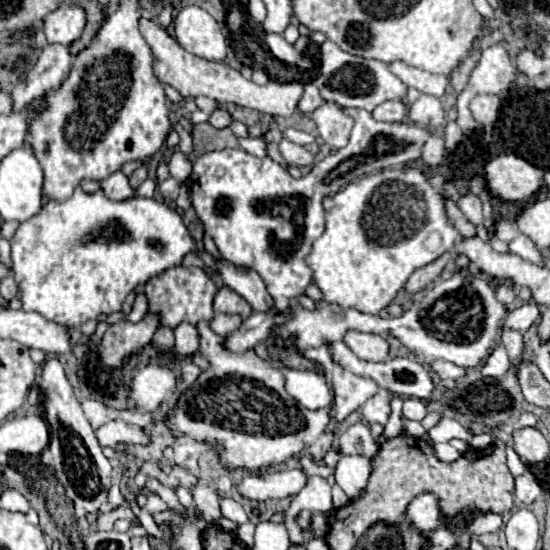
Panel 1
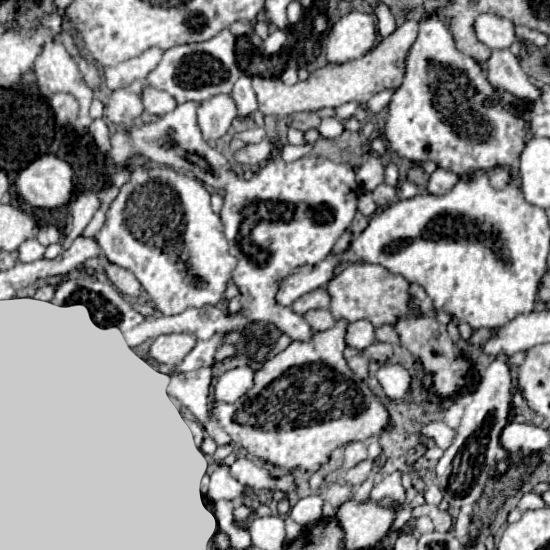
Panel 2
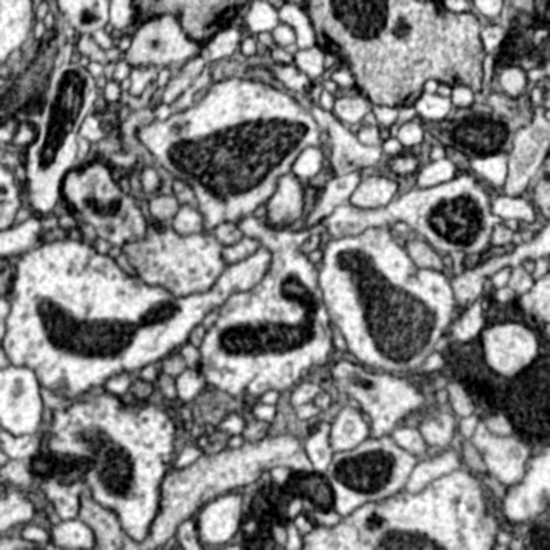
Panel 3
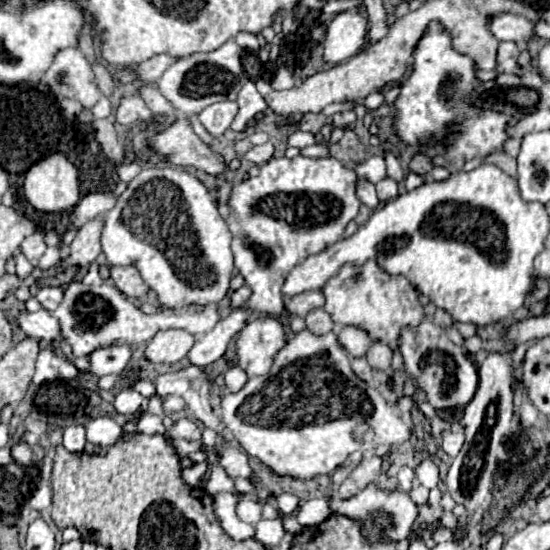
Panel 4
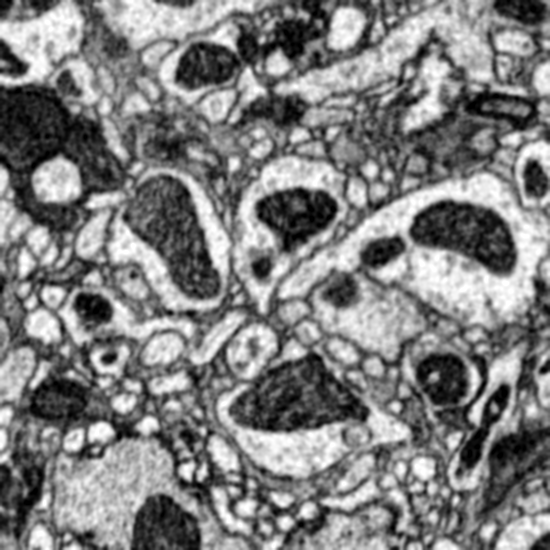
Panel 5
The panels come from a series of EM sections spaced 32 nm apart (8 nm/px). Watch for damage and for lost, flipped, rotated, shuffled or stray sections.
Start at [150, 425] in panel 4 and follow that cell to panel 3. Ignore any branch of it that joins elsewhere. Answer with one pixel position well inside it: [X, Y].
[385, 115]

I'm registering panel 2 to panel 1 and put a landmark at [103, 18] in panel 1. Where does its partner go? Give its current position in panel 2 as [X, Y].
[451, 23]

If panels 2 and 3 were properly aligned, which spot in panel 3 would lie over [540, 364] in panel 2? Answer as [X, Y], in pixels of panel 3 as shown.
[3, 209]

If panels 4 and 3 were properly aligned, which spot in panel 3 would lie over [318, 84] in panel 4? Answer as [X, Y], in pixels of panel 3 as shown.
[245, 471]

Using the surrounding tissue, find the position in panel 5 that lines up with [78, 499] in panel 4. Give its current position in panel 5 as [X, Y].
[77, 502]

